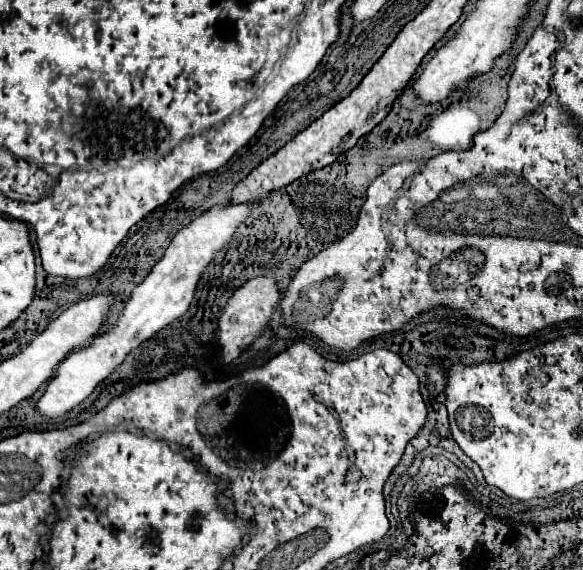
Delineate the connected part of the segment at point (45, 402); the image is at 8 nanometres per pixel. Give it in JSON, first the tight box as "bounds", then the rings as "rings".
{"bounds":[36,201,252,421],"rings":[[[224,201],[220,205],[214,205],[210,211],[200,215],[182,231],[178,231],[168,245],[164,257],[152,267],[150,275],[134,287],[114,327],[94,337],[88,347],[68,353],[68,357],[58,365],[56,375],[48,381],[44,395],[36,403],[36,411],[48,421],[62,417],[64,413],[80,405],[96,389],[96,385],[104,381],[124,361],[124,357],[132,349],[136,349],[142,341],[154,337],[172,321],[180,319],[192,303],[196,283],[202,271],[212,261],[214,253],[218,253],[230,241],[230,237],[246,221],[250,211],[252,205],[230,205],[230,201]]]}

